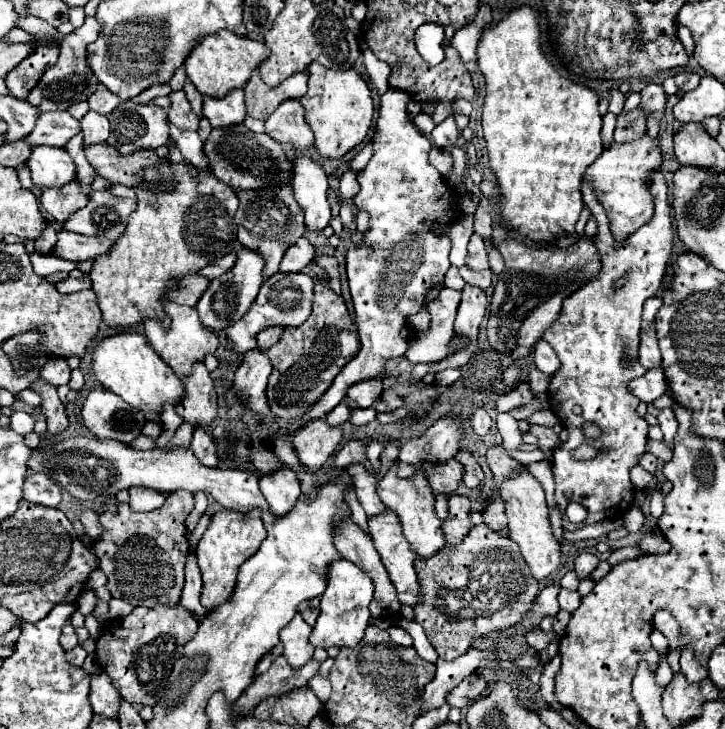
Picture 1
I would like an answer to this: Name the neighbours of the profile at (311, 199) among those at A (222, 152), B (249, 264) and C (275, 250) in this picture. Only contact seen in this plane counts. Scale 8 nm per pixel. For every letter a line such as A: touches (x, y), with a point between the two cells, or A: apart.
A: touches (292, 172)
B: apart
C: touches (299, 205)

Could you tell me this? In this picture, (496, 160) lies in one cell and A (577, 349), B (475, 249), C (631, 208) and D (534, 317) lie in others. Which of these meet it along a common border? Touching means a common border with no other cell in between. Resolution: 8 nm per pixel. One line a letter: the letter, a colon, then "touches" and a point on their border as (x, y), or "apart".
A: touches (581, 192)
B: apart
C: touches (592, 162)
D: touches (537, 242)

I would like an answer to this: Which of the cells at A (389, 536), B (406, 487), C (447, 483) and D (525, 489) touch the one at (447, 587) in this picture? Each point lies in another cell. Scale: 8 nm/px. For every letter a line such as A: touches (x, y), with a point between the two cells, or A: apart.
A: touches (417, 581)
B: touches (432, 555)
C: apart
D: touches (522, 558)

